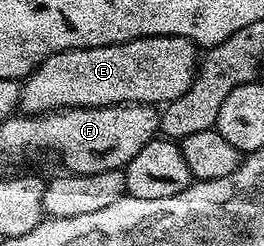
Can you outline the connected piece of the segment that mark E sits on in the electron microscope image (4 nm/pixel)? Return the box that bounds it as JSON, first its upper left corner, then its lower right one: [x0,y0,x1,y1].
[19,35,197,115]

